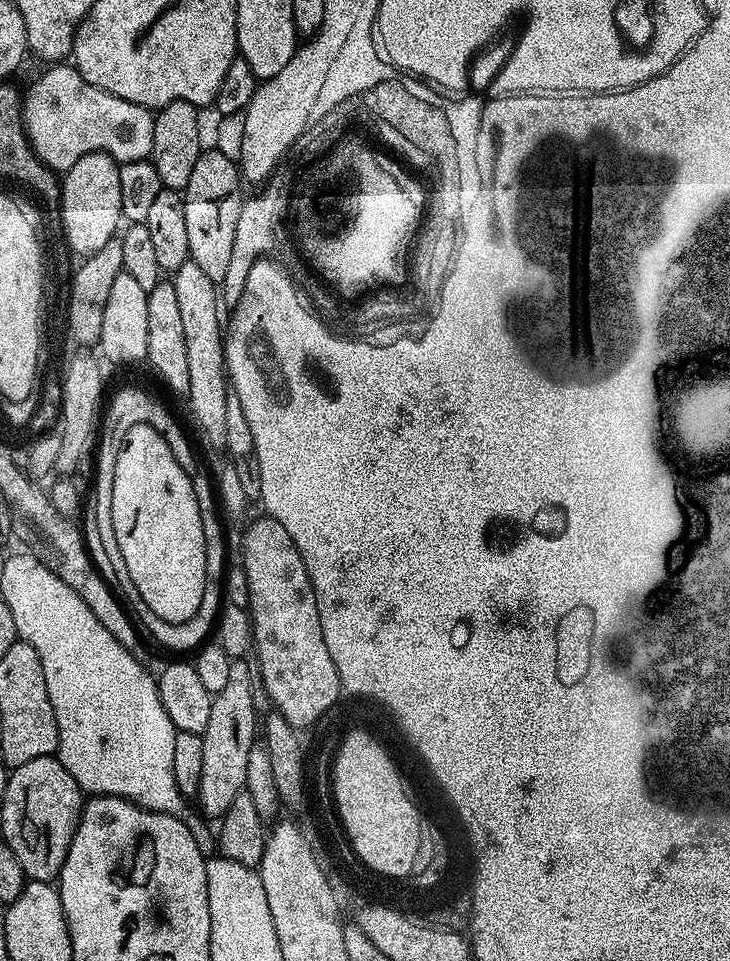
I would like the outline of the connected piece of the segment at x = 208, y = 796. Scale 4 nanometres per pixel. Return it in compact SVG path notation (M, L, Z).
M233 659L230 666L230 675L226 681L226 687L218 690L212 697L210 706L210 718L206 721L206 730L202 734L202 778L200 779L199 811L205 817L223 817L226 810L230 810L230 802L238 798L238 794L245 791L246 762L250 752L258 740L258 715L254 708L254 702L258 699L257 693L252 693L252 680L254 684L254 668L247 659Z

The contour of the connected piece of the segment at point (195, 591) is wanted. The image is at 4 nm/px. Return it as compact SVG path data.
M139 424L136 432L128 437L128 444L124 444L124 456L120 456L120 464L114 466L116 470L116 501L113 502L112 525L114 526L115 537L118 538L119 549L122 550L122 562L130 570L134 578L134 586L138 594L155 613L159 613L166 622L182 622L187 617L193 616L196 612L196 605L200 604L200 588L204 584L204 540L200 540L200 516L196 516L196 500L192 500L192 488L188 488L188 480L184 480L184 472L176 468L176 460L168 456L168 448L164 448L164 440L152 432L152 426Z

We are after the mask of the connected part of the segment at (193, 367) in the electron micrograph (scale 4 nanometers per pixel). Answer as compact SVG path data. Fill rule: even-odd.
M189 258L171 277L178 307L182 313L182 327L186 338L186 363L190 370L190 386L186 393L192 416L200 423L202 431L217 450L226 442L226 402L230 395L229 376L225 371L224 338L221 301L218 299L217 281L203 272Z

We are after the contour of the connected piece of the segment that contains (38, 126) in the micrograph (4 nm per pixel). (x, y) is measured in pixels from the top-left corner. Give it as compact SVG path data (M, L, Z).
M65 63L48 66L44 73L33 82L22 96L22 111L24 114L24 130L32 144L36 157L57 174L63 174L82 158L91 152L104 152L120 164L147 160L152 155L154 142L154 116L149 109L141 104L130 102L126 98L118 98L82 78L82 74L74 66L65 67Z

